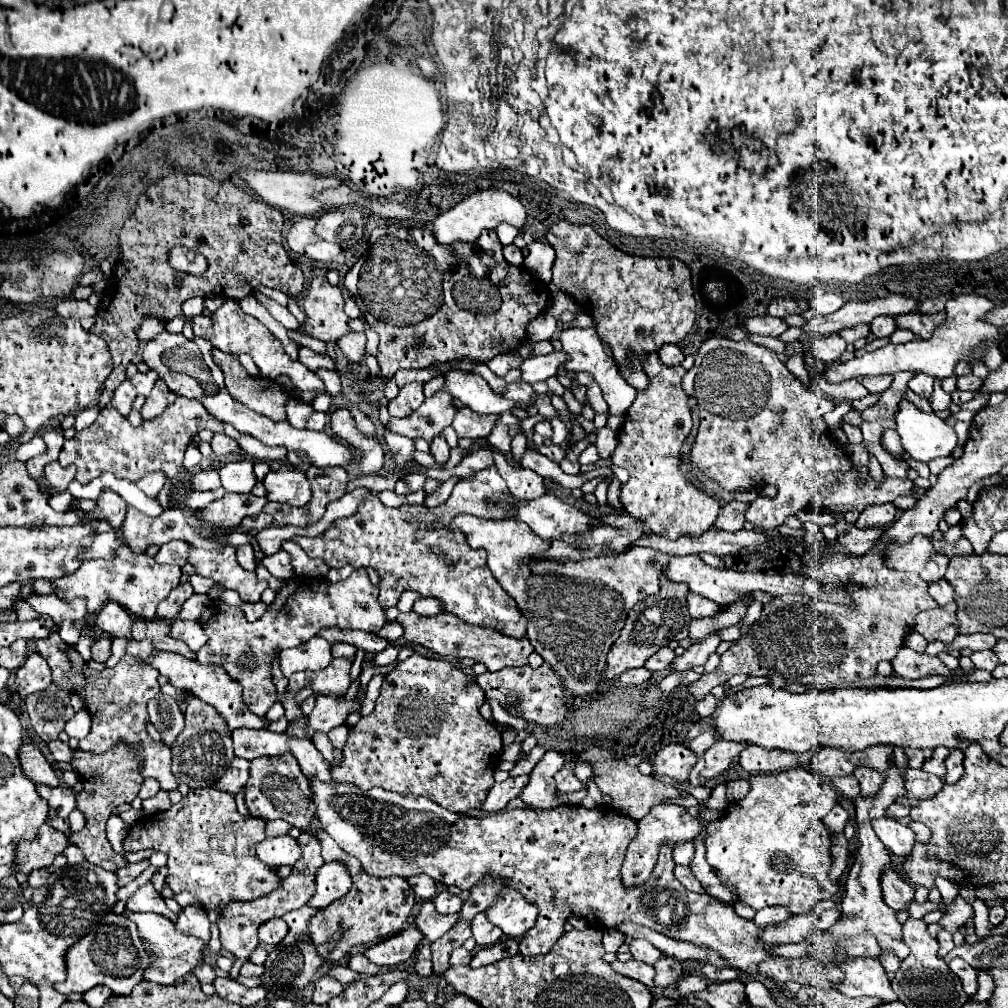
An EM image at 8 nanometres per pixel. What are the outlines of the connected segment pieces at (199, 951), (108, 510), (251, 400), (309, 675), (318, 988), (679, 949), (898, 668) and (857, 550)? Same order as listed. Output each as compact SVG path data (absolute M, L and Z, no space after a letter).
M124 912L136 926L138 934L148 944L146 948L152 952L152 968L144 972L144 980L156 982L156 984L172 984L174 980L182 978L184 974L192 972L196 966L204 964L204 942L196 936L186 936L182 932L176 932L174 922L160 914L136 914L136 912Z
M104 490L96 502L98 502L98 508L88 512L84 520L108 520L112 528L120 534L126 518L126 502L112 490Z
M214 350L212 356L218 368L224 372L226 388L236 402L246 404L270 420L286 420L286 404L292 396L286 392L286 388L282 388L282 384L262 376L250 376L238 362L236 354Z
M334 658L324 670L316 672L296 672L290 676L286 694L296 696L300 690L310 688L314 694L324 696L344 696L350 686L350 662L346 658Z
M322 976L322 978L318 978L316 984L314 984L312 1000L314 1000L316 1004L326 1004L326 1002L330 1002L334 996L338 996L342 990L344 990L344 986L342 986L336 978L332 978L332 976Z
M622 922L620 926L616 926L620 932L624 932L630 938L644 938L648 942L652 942L658 950L662 950L668 956L674 956L676 960L700 960L702 964L712 964L712 966L730 966L718 952L708 950L704 946L694 946L690 942L684 940L676 940L670 936L664 936L660 932L654 932L650 928L638 926L638 924L630 924L630 922Z
M902 646L896 658L892 660L892 666L894 666L894 674L902 678L924 678L924 676L936 674L938 662L928 654L920 654L912 648Z
M832 514L832 516L836 518L840 544L846 546L848 552L854 556L866 554L874 546L874 542L884 534L882 528L856 528L854 524L842 520L842 514Z

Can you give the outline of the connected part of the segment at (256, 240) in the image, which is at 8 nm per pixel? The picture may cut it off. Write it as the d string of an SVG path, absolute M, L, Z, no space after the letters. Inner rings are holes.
M170 174L138 198L134 214L122 226L120 260L108 278L96 322L90 330L108 342L114 360L114 370L98 402L100 406L108 406L118 384L126 380L126 366L134 360L140 346L136 332L144 316L166 318L164 322L168 322L182 314L182 304L188 298L214 296L242 300L260 284L278 288L290 298L302 292L302 270L294 266L282 246L282 212L238 190L230 182L218 182L200 174ZM174 246L188 246L202 252L208 260L204 276L174 272L168 264L168 252ZM176 278L182 278L180 288L174 284Z

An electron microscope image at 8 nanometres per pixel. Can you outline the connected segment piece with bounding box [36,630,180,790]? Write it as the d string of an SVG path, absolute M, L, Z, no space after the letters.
M56 630L48 638L36 640L36 650L52 668L52 682L70 694L78 694L92 716L92 730L84 740L80 740L80 750L102 754L106 750L116 748L118 744L126 744L126 746L136 744L140 746L140 752L136 752L136 756L140 756L140 776L156 778L164 790L176 790L180 786L180 782L170 770L170 760L172 760L170 748L166 748L160 742L154 742L146 732L146 724L150 722L146 704L150 698L154 698L160 692L160 684L158 684L160 674L154 668L142 666L142 660L154 650L150 640L140 640L140 642L130 640L122 660L114 668L104 668L100 672L92 670L74 646L62 642Z

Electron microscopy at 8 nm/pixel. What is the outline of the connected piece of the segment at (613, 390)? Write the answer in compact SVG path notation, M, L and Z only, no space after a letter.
M570 328L570 330L564 330L564 332L562 332L560 342L562 342L562 346L564 346L564 352L568 354L568 362L564 365L565 372L578 372L578 370L590 372L590 374L594 376L594 380L598 382L604 400L606 400L608 406L610 406L610 414L614 414L614 416L626 414L626 410L630 408L630 404L632 404L634 398L636 398L636 390L622 378L616 362L604 352L602 340L600 340L600 336L596 334L596 330L594 330L594 328Z

